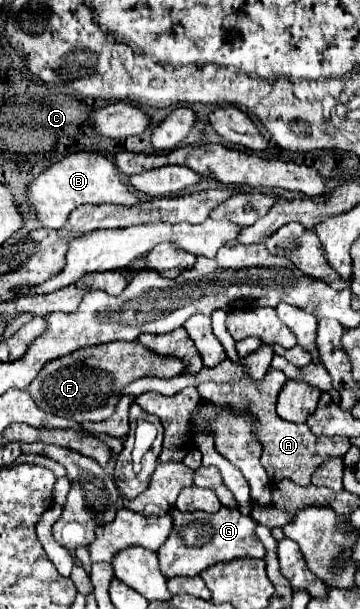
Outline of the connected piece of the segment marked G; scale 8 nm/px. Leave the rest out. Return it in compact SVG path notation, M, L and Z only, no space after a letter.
M225 506L213 514L171 510L171 516L173 516L175 528L159 552L161 572L167 578L197 576L213 564L229 562L229 560L235 560L241 556L249 556L249 558L263 558L265 556L265 548L255 534L257 522L251 516L241 514L239 510L231 510Z

